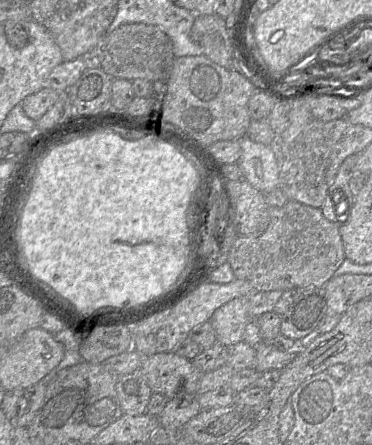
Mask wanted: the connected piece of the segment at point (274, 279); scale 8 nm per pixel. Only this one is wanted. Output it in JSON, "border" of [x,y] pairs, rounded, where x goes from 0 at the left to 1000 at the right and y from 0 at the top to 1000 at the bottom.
{"border":[[[774,449],[758,465],[723,465],[710,515],[634,535],[613,591],[632,625],[672,634],[685,656],[871,645],[930,580],[911,508],[879,494],[863,467]]]}

